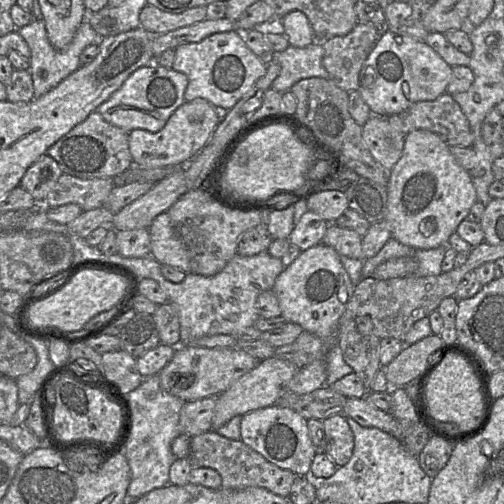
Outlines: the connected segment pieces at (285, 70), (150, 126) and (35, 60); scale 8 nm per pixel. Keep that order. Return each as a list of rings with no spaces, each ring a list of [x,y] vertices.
[[[316,40],[303,48],[289,45],[284,51],[274,52],[272,61],[281,67],[281,71],[271,88],[284,93],[302,79],[329,79],[329,74],[322,64],[323,51],[322,42]]]
[[[151,63],[134,71],[96,111],[106,122],[127,133],[135,129],[155,133],[165,126],[172,113],[185,102],[187,85],[188,77],[185,74]]]
[[[34,19],[30,24],[17,28],[16,31],[25,39],[30,49],[29,71],[33,80],[34,98],[41,97],[76,71],[81,66],[80,55],[83,50],[91,44],[99,45],[99,40],[104,38],[88,22],[83,21],[69,45],[64,49],[57,50],[49,42],[43,20]]]

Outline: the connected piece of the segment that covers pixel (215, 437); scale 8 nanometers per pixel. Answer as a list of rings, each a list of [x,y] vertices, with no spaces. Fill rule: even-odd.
[[[214,430],[191,437],[187,460],[192,468],[212,468],[216,470],[222,479],[221,487],[228,490],[260,487],[288,498],[293,482],[298,476],[269,462],[241,440],[228,439]]]

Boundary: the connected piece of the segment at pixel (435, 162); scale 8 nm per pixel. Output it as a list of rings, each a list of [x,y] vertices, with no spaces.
[[[418,129],[405,135],[400,159],[388,172],[387,208],[385,222],[394,239],[414,250],[432,249],[447,245],[449,237],[456,232],[476,202],[476,190],[468,171],[457,164],[449,146],[428,130]]]

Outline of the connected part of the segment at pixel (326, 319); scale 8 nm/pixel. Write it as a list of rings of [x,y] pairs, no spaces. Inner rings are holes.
[[[322,242],[301,251],[276,278],[272,291],[286,322],[299,324],[304,331],[322,338],[335,335],[338,320],[353,295],[353,289],[349,275],[341,263],[341,256]]]

